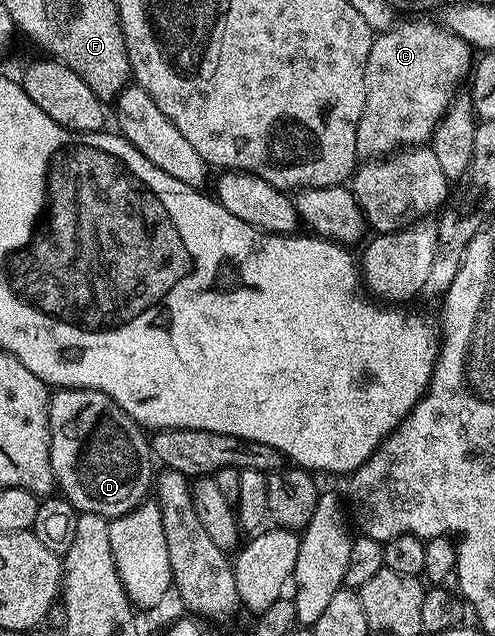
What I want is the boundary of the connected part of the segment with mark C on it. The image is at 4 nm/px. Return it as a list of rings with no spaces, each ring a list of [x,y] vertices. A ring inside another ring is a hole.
[[[405,22],[380,31],[371,44],[365,69],[365,103],[357,129],[357,157],[361,160],[384,158],[402,148],[428,143],[434,128],[454,101],[453,89],[470,77],[475,51],[459,36],[433,22]]]

